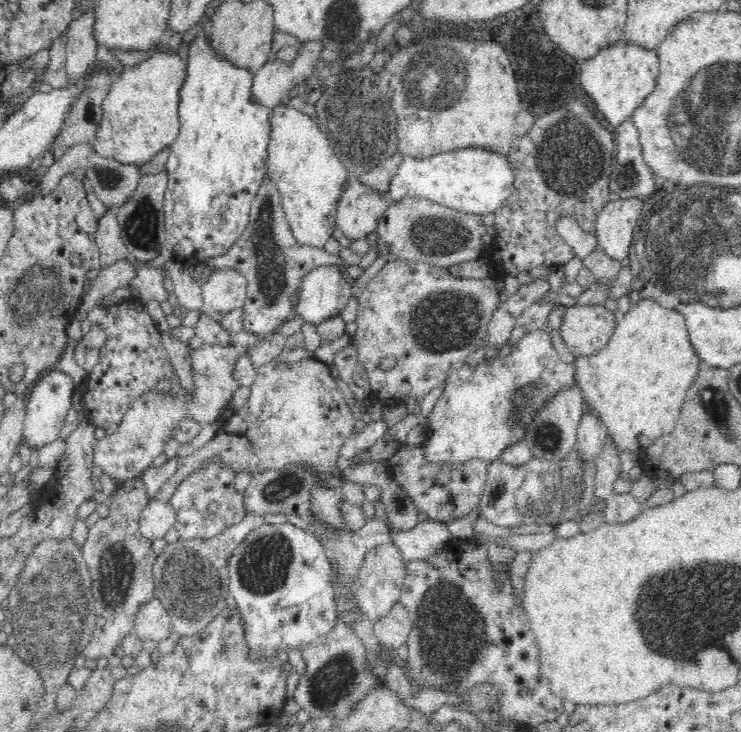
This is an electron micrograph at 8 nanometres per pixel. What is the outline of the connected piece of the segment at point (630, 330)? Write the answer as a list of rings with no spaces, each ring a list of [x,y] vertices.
[[[640,299],[634,310],[620,316],[608,344],[600,351],[588,357],[576,357],[574,362],[575,380],[582,391],[585,406],[593,408],[601,418],[607,434],[620,451],[640,454],[662,434],[674,429],[688,386],[694,382],[703,363],[690,342],[683,314],[652,299]]]

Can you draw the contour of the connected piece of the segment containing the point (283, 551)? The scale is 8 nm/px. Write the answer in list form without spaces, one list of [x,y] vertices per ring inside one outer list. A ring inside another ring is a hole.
[[[265,522],[262,526],[252,530],[244,542],[238,544],[229,558],[228,568],[230,575],[228,594],[231,594],[232,598],[235,598],[236,609],[241,616],[241,623],[243,624],[243,629],[245,630],[244,640],[250,650],[249,657],[251,660],[266,660],[266,658],[276,656],[276,654],[278,654],[278,650],[288,651],[290,647],[295,647],[296,650],[300,649],[302,651],[310,644],[315,644],[326,638],[329,632],[337,624],[339,615],[336,612],[336,602],[334,602],[335,592],[334,584],[332,584],[331,562],[328,560],[325,553],[325,548],[321,545],[318,536],[311,530],[304,530],[301,527],[296,527],[290,522],[279,525],[270,525]]]

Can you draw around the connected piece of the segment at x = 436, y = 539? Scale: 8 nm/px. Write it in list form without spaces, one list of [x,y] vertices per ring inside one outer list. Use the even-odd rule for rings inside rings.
[[[433,515],[423,518],[410,530],[393,531],[390,542],[401,552],[406,564],[412,560],[427,560],[452,540],[447,522],[435,520]]]

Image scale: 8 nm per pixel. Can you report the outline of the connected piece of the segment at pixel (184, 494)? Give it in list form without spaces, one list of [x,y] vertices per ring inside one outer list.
[[[208,458],[198,470],[176,486],[170,504],[177,514],[174,528],[181,539],[216,536],[245,517],[244,495],[234,487],[235,475],[227,466],[221,466],[219,458]]]

